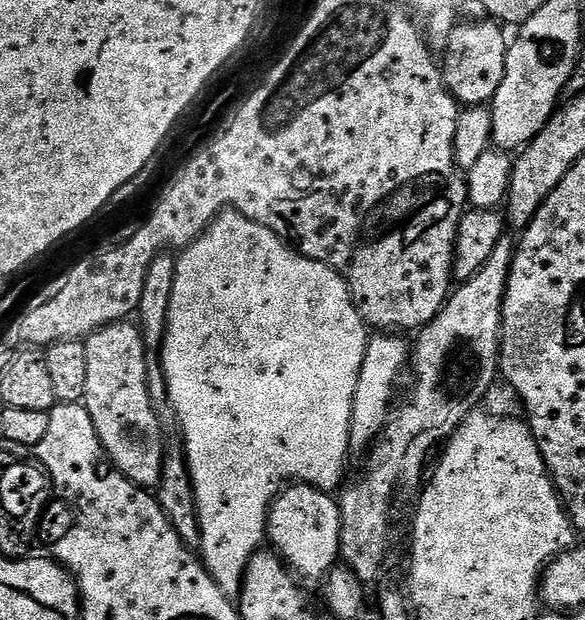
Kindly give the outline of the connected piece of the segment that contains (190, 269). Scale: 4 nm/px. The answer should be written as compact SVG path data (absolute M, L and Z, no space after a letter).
M235 210L222 212L194 244L190 244L176 257L176 262L175 290L171 290L171 306L159 353L161 369L165 375L165 390L169 394L168 407L173 408L174 414L177 415L177 424L181 427L180 439L183 441L185 461L189 463L189 473L197 499L197 517L201 527L199 559L225 597L237 602L241 599L245 567L250 558L266 543L269 506L278 492L290 482L296 482L309 484L321 492L333 494L342 487L346 479L345 459L351 456L349 427L355 390L359 386L359 374L363 370L363 358L371 339L371 332L359 314L353 295L349 293L349 284L334 268L302 256L278 238L270 228L259 226L259 222Z

